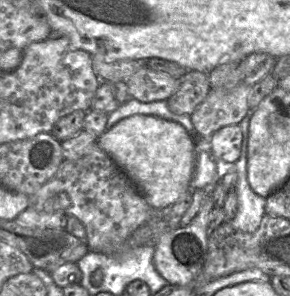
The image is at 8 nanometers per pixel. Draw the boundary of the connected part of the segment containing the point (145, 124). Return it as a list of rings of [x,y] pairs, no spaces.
[[[133,115],[106,130],[98,138],[98,145],[129,176],[156,212],[168,210],[190,189],[196,142],[177,122],[151,115]]]

